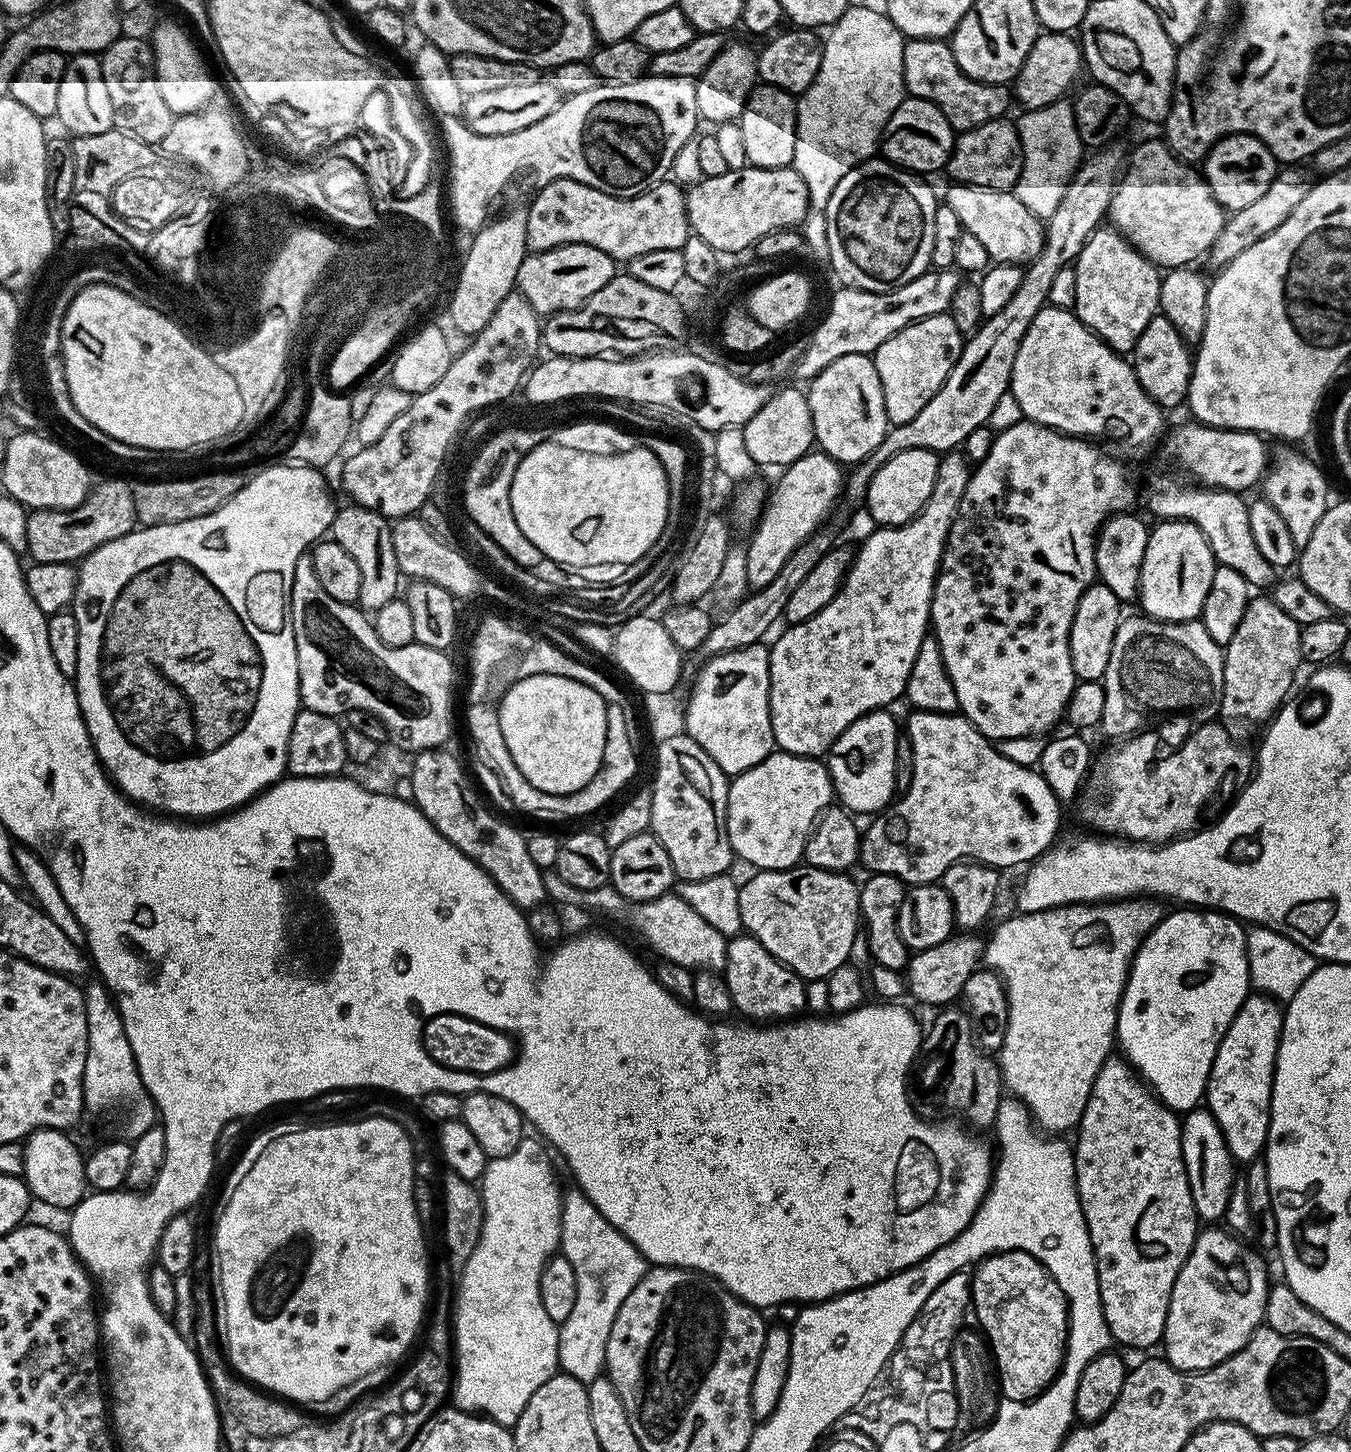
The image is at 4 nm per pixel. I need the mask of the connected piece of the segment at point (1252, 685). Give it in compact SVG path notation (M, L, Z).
M1256 594L1249 599L1246 614L1242 614L1242 622L1238 622L1238 630L1234 630L1234 638L1230 638L1230 642L1224 648L1224 685L1222 702L1218 709L1221 717L1224 715L1232 720L1249 720L1252 724L1262 723L1261 725L1271 721L1280 711L1281 704L1289 699L1293 691L1292 683L1296 680L1296 671L1302 667L1300 630L1301 624L1290 618L1290 615L1286 614L1272 598L1267 595L1264 597L1264 594Z

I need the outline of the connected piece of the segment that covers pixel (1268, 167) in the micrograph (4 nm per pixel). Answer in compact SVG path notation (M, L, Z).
M1223 136L1204 157L1202 175L1217 202L1233 213L1250 206L1256 199L1262 198L1266 190L1270 190L1270 182L1274 182L1278 175L1278 161L1274 153L1256 136Z

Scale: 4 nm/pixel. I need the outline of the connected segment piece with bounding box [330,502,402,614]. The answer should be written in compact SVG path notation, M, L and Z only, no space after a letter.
M353 502L348 506L349 508L341 507L337 511L330 536L338 542L338 546L342 546L342 550L346 550L346 554L350 554L350 558L354 558L354 563L362 574L359 607L374 614L382 606L386 606L386 602L397 599L401 591L402 573L398 566L398 558L394 558L392 524L377 511L361 508Z

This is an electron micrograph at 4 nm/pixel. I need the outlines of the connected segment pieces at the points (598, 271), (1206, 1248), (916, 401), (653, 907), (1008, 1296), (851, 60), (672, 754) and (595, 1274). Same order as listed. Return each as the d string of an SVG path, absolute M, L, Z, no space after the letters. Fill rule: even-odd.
M563 244L554 250L525 256L518 270L516 288L528 299L537 314L551 314L580 308L617 274L617 261L610 254L585 244Z
M1223 1227L1205 1228L1208 1229L1205 1232L1203 1229L1197 1235L1194 1246L1174 1282L1164 1323L1163 1355L1168 1363L1181 1372L1202 1372L1206 1368L1213 1368L1218 1362L1242 1350L1242 1346L1246 1346L1246 1342L1255 1334L1257 1328L1264 1324L1270 1279L1268 1280L1268 1268L1259 1256L1261 1253Z
M951 315L931 316L907 324L901 332L886 338L874 353L878 378L882 382L882 394L886 414L892 424L910 422L940 387L946 382L955 366L962 347L962 334L954 326Z
M555 869L542 870L542 886L545 897L559 907L586 907L614 916L626 915L635 930L661 959L677 962L693 970L721 971L723 969L728 938L709 924L688 902L673 892L659 895L656 899L628 901L624 895L618 894L611 884L590 891L572 886L558 875Z
M992 1248L992 1252L984 1252L984 1256L976 1256L976 1260L965 1261L964 1272L968 1274L966 1288L972 1288L972 1304L976 1304L972 1312L980 1312L970 1324L970 1336L974 1338L974 1346L979 1346L982 1354L990 1358L988 1394L994 1398L990 1420L994 1420L992 1428L996 1428L1004 1404L1040 1404L1040 1400L1060 1384L1060 1376L1068 1372L1068 1356L1072 1356L1074 1301L1067 1290L1054 1283L1043 1258L1029 1256L1025 1248ZM1039 1368L1048 1368L1049 1373L1036 1372Z
M848 7L837 24L832 25L823 41L824 57L814 82L799 97L796 106L796 141L791 167L806 182L808 191L808 217L802 225L802 236L809 248L821 262L828 258L826 238L826 206L834 186L850 174L852 168L877 155L881 135L894 110L906 99L904 75L902 74L902 50L906 37L895 28L888 16Z
M683 734L674 738L660 740L660 749L656 752L656 781L650 785L652 793L652 835L662 842L666 854L670 854L672 869L681 881L702 880L714 878L729 871L734 861L734 853L730 846L728 827L726 826L726 814L728 813L728 785L729 777L698 746L698 742L691 740Z
M569 1187L562 1196L562 1226L559 1251L574 1266L574 1278L578 1278L578 1299L570 1318L559 1325L558 1365L565 1376L578 1378L586 1386L591 1380L605 1375L606 1338L610 1338L610 1326L618 1318L618 1306L626 1302L630 1290L638 1286L646 1271L644 1255L615 1228L610 1221L586 1198L579 1188Z

